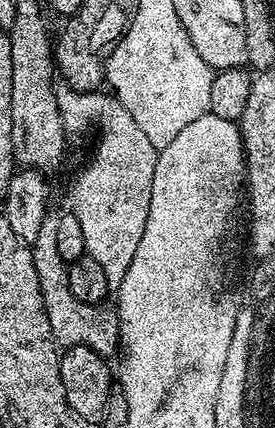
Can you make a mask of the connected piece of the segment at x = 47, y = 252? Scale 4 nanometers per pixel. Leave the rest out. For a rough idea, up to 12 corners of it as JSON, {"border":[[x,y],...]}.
{"border":[[47,215],[32,251],[44,310],[63,349],[120,348],[113,307],[80,302]]}

